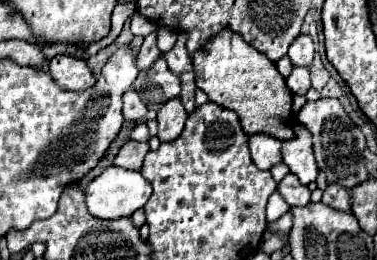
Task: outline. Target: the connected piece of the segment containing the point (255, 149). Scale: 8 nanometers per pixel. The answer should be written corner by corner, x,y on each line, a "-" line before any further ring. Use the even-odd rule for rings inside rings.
252,134
248,144
250,144
252,160
260,170
270,170
274,164
282,162
280,156
282,140
270,138
270,134

